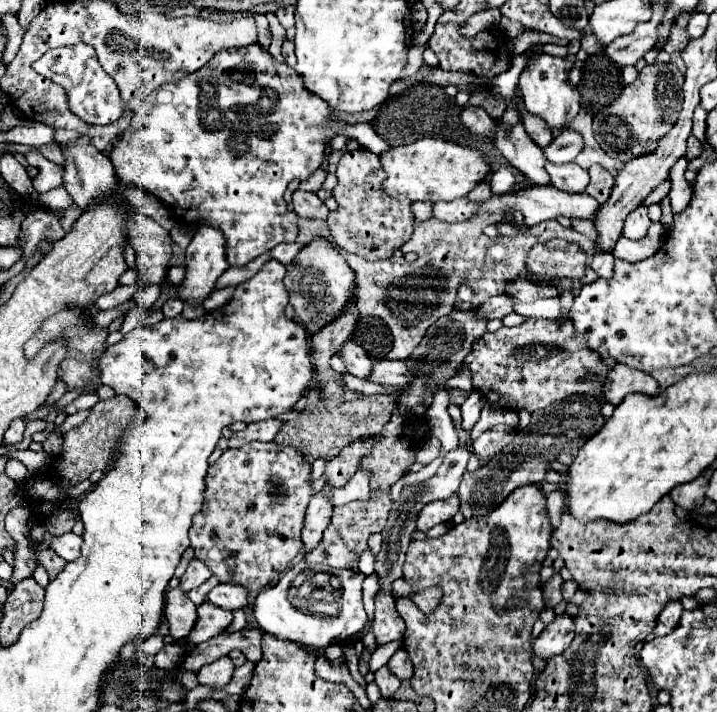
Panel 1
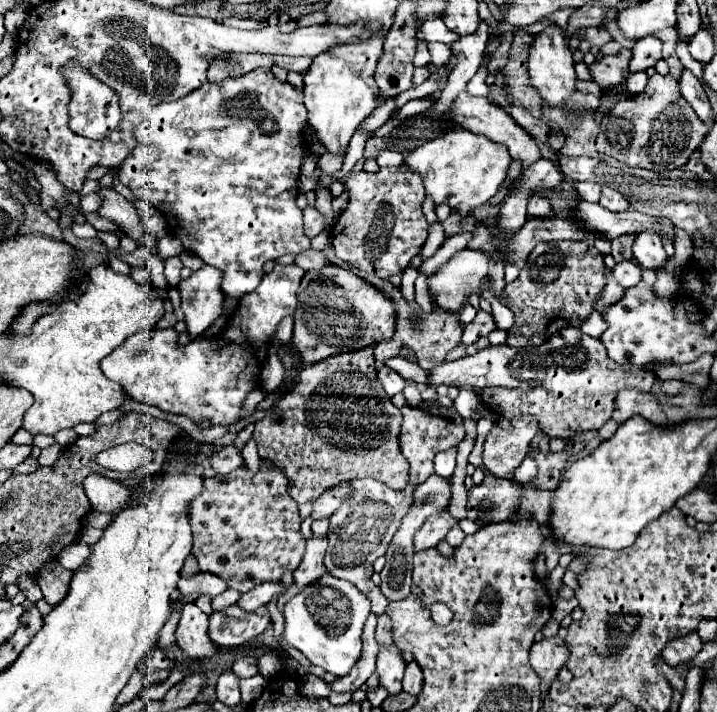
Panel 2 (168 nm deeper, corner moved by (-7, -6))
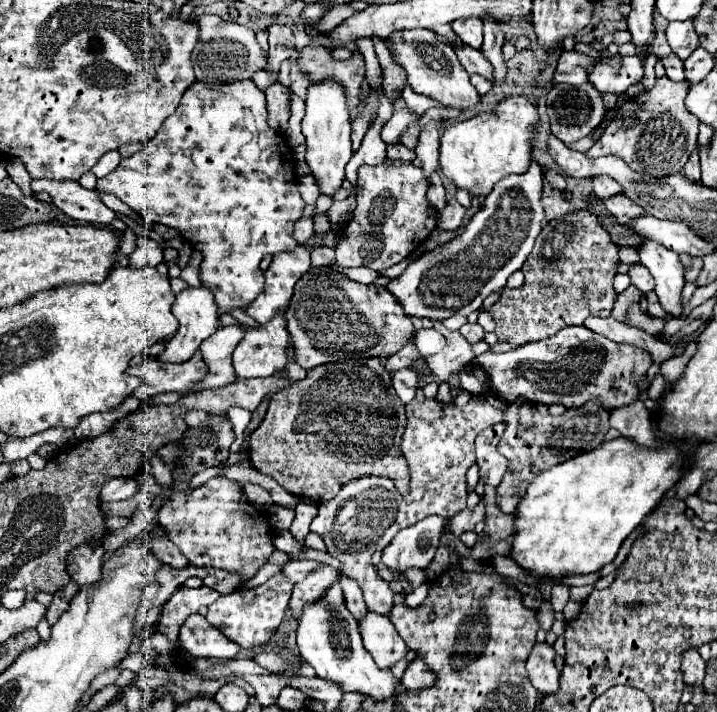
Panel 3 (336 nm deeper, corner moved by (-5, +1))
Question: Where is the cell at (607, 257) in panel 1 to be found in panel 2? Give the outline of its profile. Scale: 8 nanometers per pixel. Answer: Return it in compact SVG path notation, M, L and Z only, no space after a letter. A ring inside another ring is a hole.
M635 261L617 263L611 275L613 275L625 289L635 287L635 285L639 285L639 281L641 281L641 269L639 269L639 265L637 265Z

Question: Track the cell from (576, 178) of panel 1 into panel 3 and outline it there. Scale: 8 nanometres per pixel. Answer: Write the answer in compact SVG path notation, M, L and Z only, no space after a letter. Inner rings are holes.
M595 176L591 178L591 182L593 182L593 192L597 198L607 198L617 192L623 192L623 188L611 176Z

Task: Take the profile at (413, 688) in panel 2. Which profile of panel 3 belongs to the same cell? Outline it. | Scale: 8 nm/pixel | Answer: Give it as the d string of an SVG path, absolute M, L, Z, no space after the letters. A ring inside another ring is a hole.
M415 658L413 662L409 662L409 666L405 668L405 674L401 678L401 684L407 690L417 690L417 688L427 688L435 682L433 672L427 668L427 664L423 664L419 658Z

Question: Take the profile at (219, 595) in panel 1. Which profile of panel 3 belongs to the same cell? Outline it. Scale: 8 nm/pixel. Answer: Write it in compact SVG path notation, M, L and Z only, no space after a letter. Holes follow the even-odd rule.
M291 560L283 566L281 574L293 582L301 582L301 580L305 580L307 572L311 572L311 568L317 568L317 566L319 566L319 562L315 562L315 560L299 560L299 562Z

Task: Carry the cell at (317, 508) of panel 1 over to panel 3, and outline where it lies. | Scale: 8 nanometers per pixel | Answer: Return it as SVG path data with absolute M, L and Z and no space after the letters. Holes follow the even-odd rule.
M321 564L317 566L315 570L311 570L307 574L307 578L299 584L295 584L293 588L293 596L291 596L291 602L289 602L289 608L293 612L293 618L299 616L301 612L301 606L305 602L313 602L317 598L321 598L327 588L339 578L339 572L333 568L333 566L327 566L327 564Z

